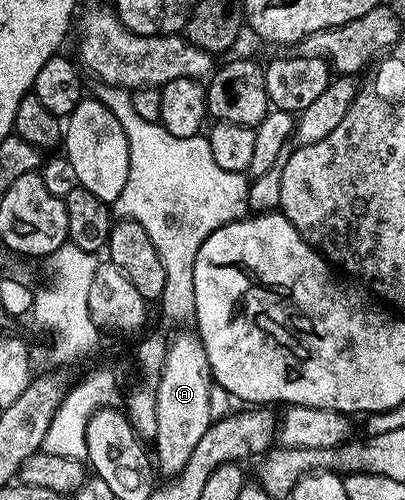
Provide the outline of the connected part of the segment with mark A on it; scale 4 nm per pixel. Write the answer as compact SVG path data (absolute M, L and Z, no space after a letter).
M195 331L180 332L173 340L167 341L164 349L164 366L160 369L160 375L154 384L156 394L156 438L154 441L154 464L164 478L178 475L182 466L190 458L190 453L198 447L198 441L202 434L214 423L214 417L210 414L210 390L214 386L208 371L208 359L206 350L202 346L199 335Z

